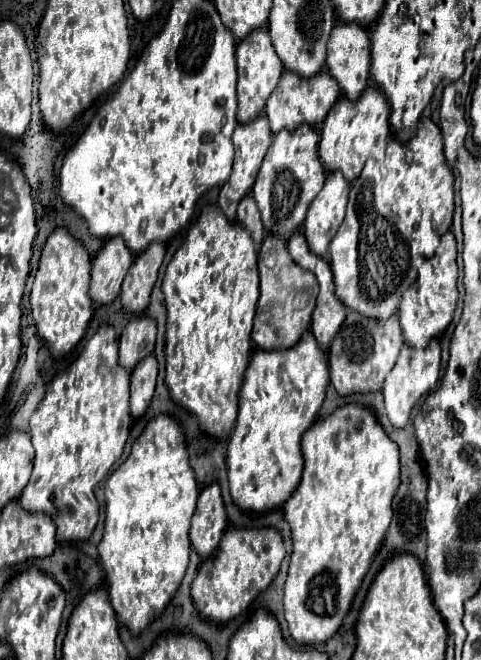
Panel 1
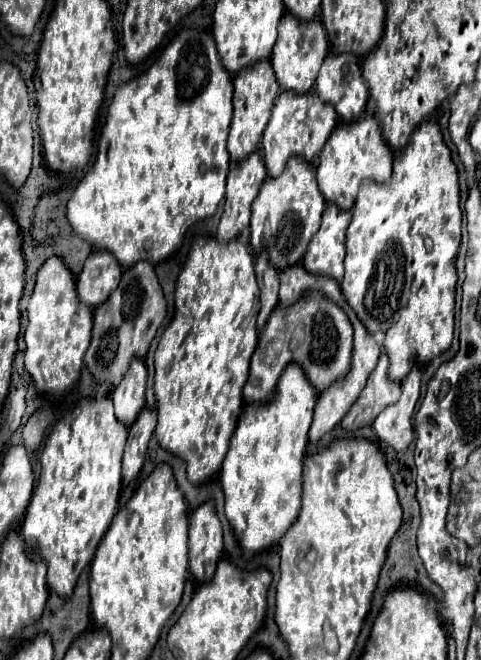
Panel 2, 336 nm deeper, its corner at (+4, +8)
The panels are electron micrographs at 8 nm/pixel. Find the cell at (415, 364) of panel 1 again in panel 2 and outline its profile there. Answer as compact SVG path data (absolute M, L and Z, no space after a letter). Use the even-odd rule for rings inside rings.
M413 368L407 378L401 382L401 398L397 404L387 406L377 420L373 422L373 428L377 436L387 442L395 452L407 450L407 446L413 442L413 412L415 404L421 394L421 374L419 368Z

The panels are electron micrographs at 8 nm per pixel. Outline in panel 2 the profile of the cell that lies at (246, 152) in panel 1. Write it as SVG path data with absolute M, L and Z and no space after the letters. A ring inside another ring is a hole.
M259 152L251 154L247 160L229 166L227 176L227 202L217 230L217 240L229 240L241 234L249 226L251 204L265 182L267 172Z

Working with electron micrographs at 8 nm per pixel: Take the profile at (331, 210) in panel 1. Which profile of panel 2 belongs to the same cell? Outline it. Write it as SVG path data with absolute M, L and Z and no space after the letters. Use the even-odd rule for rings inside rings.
M327 204L325 212L323 212L321 228L319 228L317 234L311 238L309 248L307 248L307 254L305 254L305 258L303 258L303 266L305 266L309 272L335 278L335 280L341 284L341 280L343 280L343 258L345 258L345 230L347 230L347 226L349 226L349 220L351 220L351 212L349 212L349 210L343 212L343 210L339 210L335 204Z

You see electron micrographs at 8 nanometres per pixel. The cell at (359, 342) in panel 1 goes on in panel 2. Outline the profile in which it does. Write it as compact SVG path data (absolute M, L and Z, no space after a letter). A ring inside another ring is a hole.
M381 352L381 360L379 360L377 368L371 372L367 386L363 388L361 396L357 398L357 402L353 404L353 408L341 422L341 426L345 430L357 430L361 426L371 424L383 408L387 408L389 404L395 404L399 400L401 386L387 380L387 364L389 364L387 356L385 356L385 352Z

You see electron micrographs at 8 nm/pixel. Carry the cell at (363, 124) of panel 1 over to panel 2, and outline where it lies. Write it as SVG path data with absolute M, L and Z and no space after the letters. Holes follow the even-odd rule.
M363 118L349 124L339 124L329 136L325 148L319 156L317 182L323 198L341 210L351 210L361 180L369 178L373 182L385 182L391 176L393 154L381 136L381 128L375 118Z

